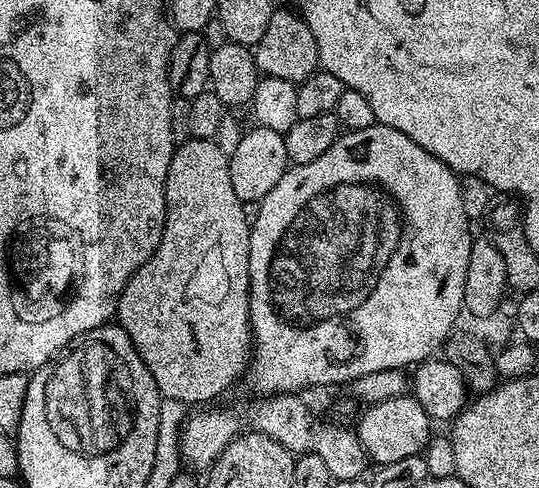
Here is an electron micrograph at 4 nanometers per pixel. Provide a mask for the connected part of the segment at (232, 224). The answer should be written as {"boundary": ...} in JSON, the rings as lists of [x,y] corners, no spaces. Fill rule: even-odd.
{"boundary":[[[193,139],[177,145],[174,149],[174,157],[168,166],[168,178],[166,179],[166,221],[160,242],[156,250],[146,259],[128,282],[118,299],[116,313],[117,323],[132,338],[140,358],[148,366],[156,386],[162,391],[167,400],[178,400],[187,406],[206,406],[217,396],[222,396],[238,379],[243,379],[248,365],[252,359],[252,329],[250,326],[250,275],[248,274],[248,254],[250,253],[250,223],[244,218],[242,200],[236,198],[236,190],[232,190],[232,174],[230,173],[230,158],[220,145],[213,139]]]}

